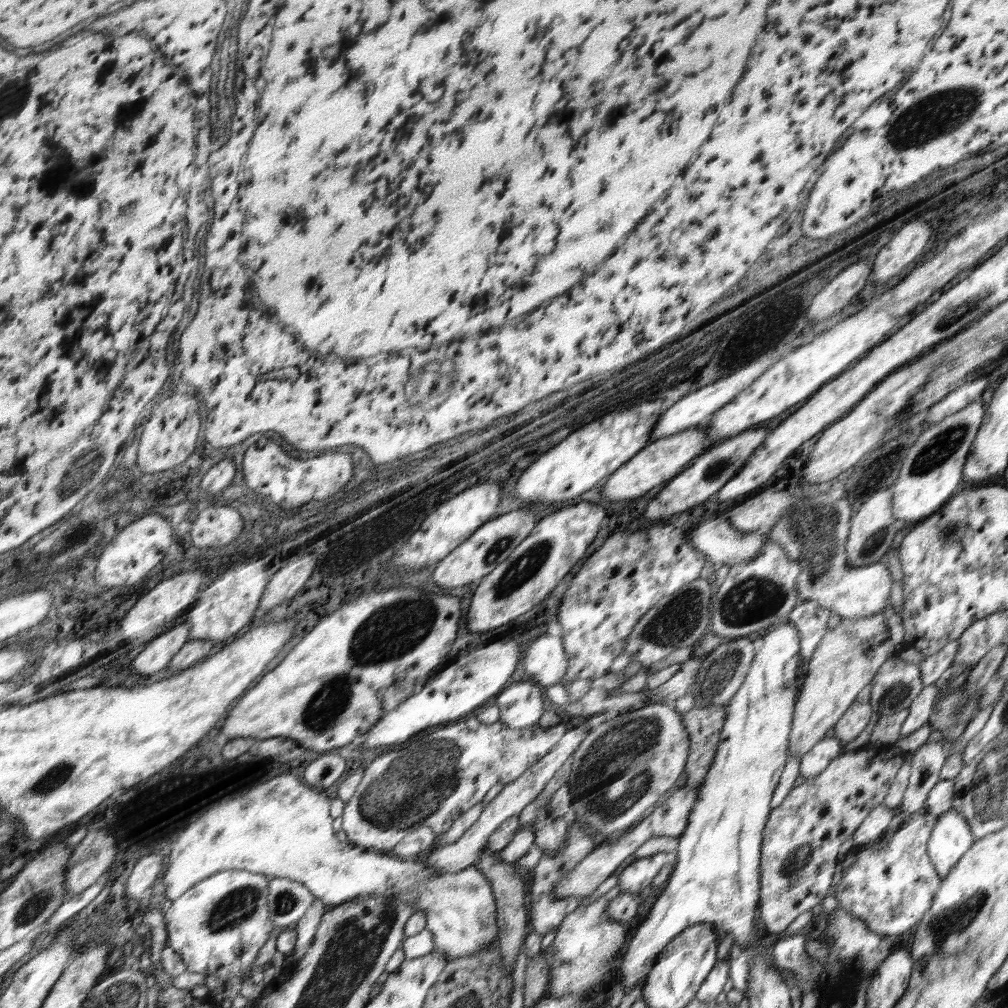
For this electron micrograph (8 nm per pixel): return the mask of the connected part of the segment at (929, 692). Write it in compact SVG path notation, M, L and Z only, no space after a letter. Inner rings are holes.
M930 684L925 686L916 698L910 703L909 714L900 728L900 739L910 736L920 727L928 722L932 711L934 698L939 693L940 688Z

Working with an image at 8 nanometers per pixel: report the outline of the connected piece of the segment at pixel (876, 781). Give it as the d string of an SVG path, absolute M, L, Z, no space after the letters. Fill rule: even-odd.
M886 744L872 750L865 748L840 755L818 776L806 779L803 784L796 786L784 798L784 802L770 813L770 826L765 826L766 846L761 849L762 906L759 908L760 918L771 935L776 937L786 932L788 924L794 918L798 918L802 912L812 910L826 896L828 888L832 886L840 844L846 842L846 838L852 836L856 828L860 828L860 822L864 822L870 812L882 804L890 782L894 780L906 754L895 745Z

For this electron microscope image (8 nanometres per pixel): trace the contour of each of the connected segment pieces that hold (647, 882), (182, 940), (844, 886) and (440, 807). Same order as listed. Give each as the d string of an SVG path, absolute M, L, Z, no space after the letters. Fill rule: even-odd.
M660 852L647 858L635 860L627 868L622 870L617 886L621 886L622 892L641 892L644 888L649 890L654 877L668 865L675 865L677 852Z
M225 870L194 886L193 890L167 907L165 920L170 931L169 942L174 950L184 957L189 972L201 972L210 977L218 976L221 981L225 981L230 976L242 974L242 970L256 960L260 948L276 928L272 919L268 918L268 906L266 906L268 880L272 878L262 874L252 874L247 870Z
M922 809L905 818L900 829L894 832L894 836L888 841L880 840L872 845L872 848L866 848L857 854L856 861L848 868L848 872L842 875L833 892L838 900L837 906L853 914L857 919L863 920L871 931L879 935L896 936L906 932L911 926L920 924L922 917L932 908L933 898L941 886L941 875L937 873L928 854L929 838L936 824L935 814Z
M476 716L459 719L458 721L446 724L446 726L434 728L434 732L430 732L428 736L422 736L420 740L416 740L416 742L412 742L412 744L408 744L408 746L400 748L400 750L392 750L392 752L380 754L380 756L378 756L378 758L376 758L376 760L374 760L374 762L372 762L372 764L364 770L363 777L361 778L354 795L352 795L352 798L350 798L350 801L346 803L346 807L344 808L344 814L342 815L342 830L346 832L347 838L352 844L363 846L363 848L368 851L379 852L394 849L406 836L421 826L429 826L435 835L444 833L445 830L461 816L461 813L468 812L468 810L472 809L474 805L482 802L484 796L493 786L497 784L506 785L508 782L512 783L516 781L522 776L522 773L524 773L526 769L531 769L538 761L541 761L542 757L551 753L557 747L558 742L565 736L565 731L566 726L562 723L546 729L541 728L537 723L530 727L525 727L522 730L508 727L505 723L499 721L494 722L494 724L482 724L480 720L476 720Z

